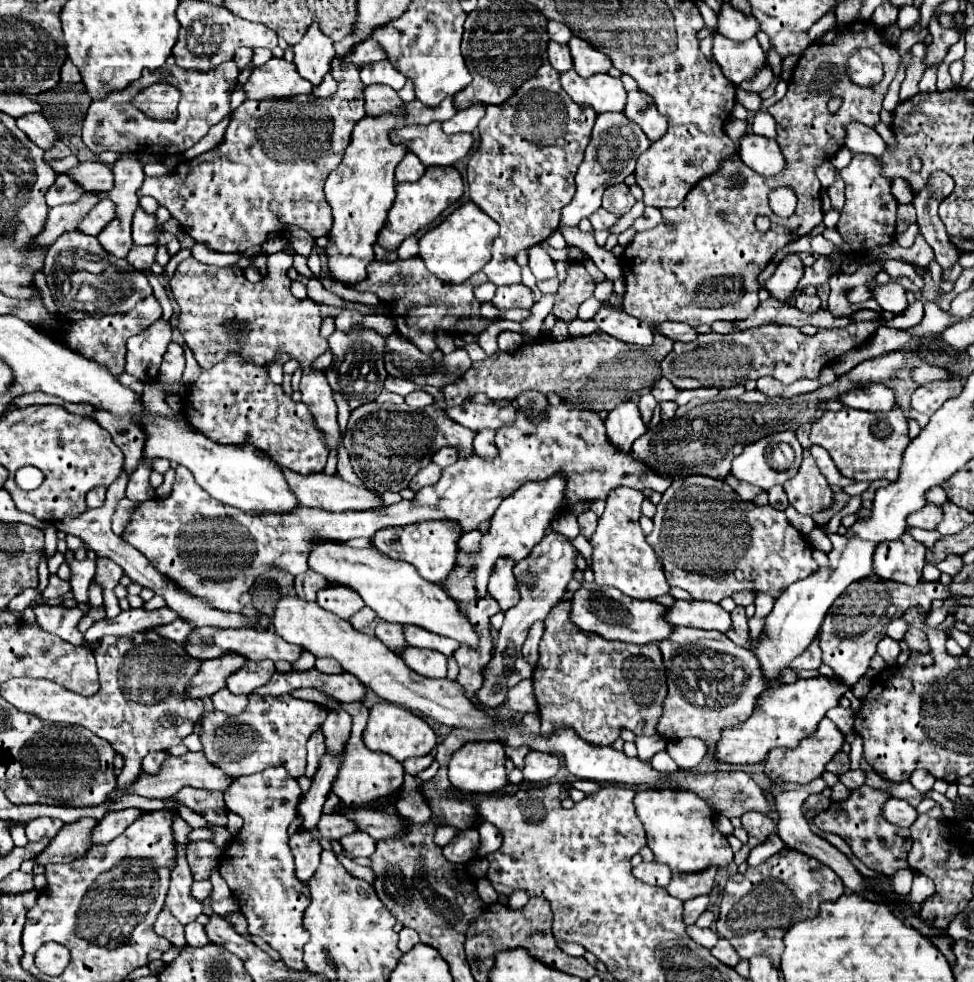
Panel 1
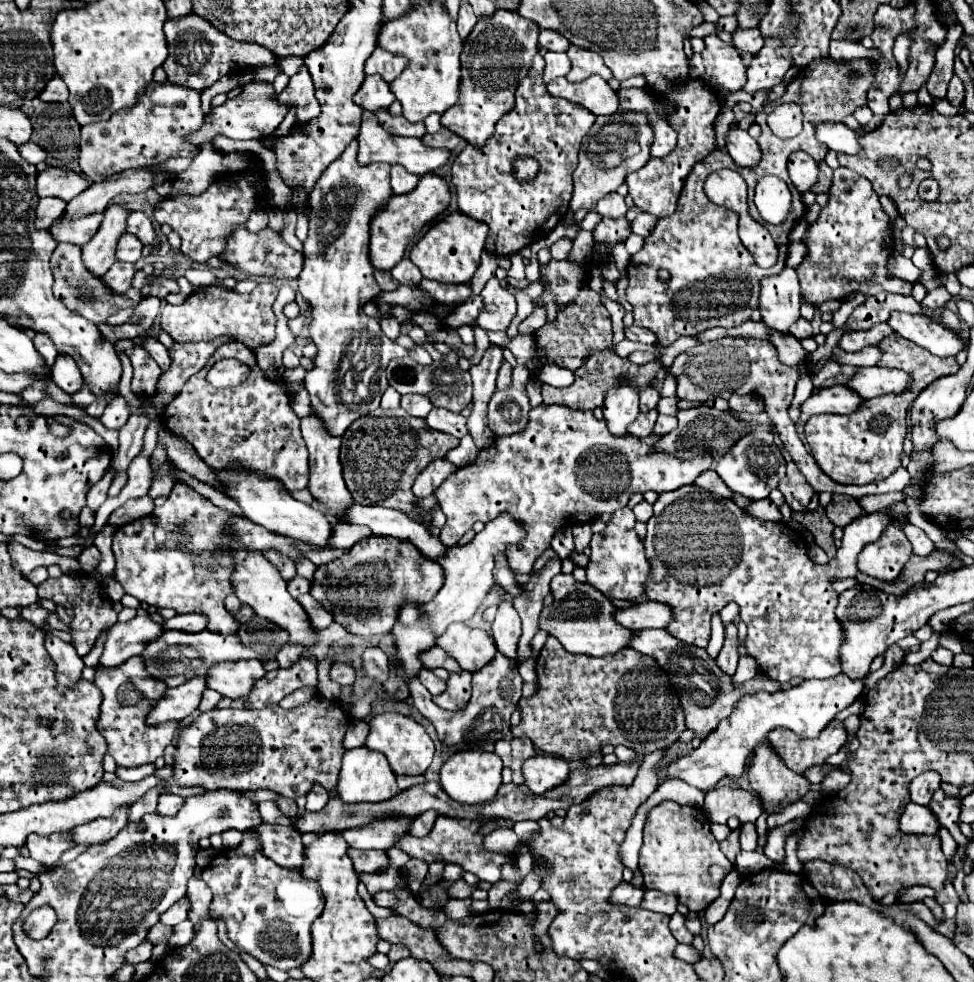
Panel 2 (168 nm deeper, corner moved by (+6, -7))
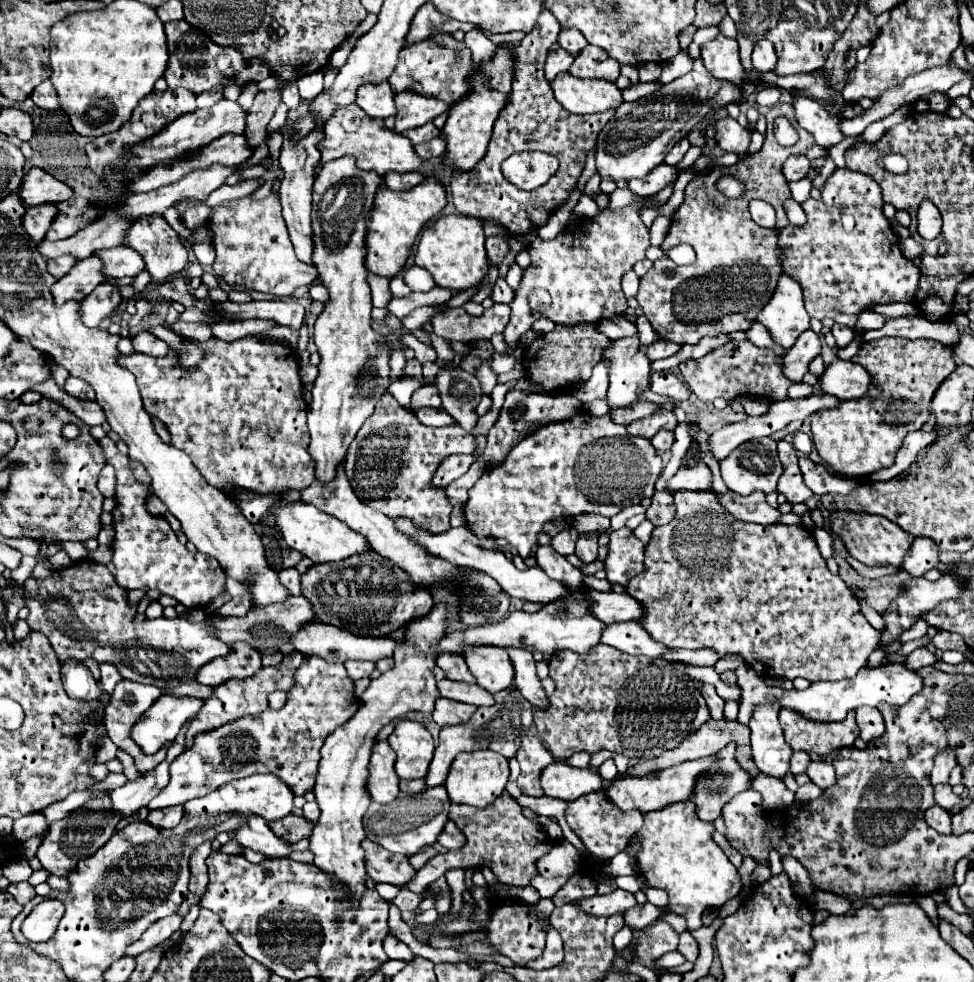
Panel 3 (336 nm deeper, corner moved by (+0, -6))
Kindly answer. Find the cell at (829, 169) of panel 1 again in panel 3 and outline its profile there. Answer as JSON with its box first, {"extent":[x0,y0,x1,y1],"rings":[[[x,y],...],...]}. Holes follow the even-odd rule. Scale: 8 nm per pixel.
{"extent":[783,155,809,181],"rings":[[[791,155],[783,163],[783,175],[787,181],[799,181],[807,177],[807,171],[809,171],[809,159],[803,155]]]}

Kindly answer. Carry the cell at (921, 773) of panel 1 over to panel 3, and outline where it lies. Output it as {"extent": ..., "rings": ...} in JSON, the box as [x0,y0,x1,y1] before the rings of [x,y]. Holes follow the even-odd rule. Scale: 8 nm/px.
{"extent":[931,749,957,785],"rings":[[[951,749],[949,751],[939,751],[933,761],[935,761],[935,767],[933,767],[933,773],[931,773],[931,783],[933,785],[947,783],[951,769],[957,765],[955,751],[951,751]]]}

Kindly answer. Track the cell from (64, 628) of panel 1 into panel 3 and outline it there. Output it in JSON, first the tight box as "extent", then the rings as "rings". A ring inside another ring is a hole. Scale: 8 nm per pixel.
{"extent":[61,661,101,701],"rings":[[[79,661],[63,663],[61,679],[63,679],[63,687],[71,699],[91,701],[91,699],[101,697],[101,691],[97,687],[97,681],[93,679],[91,671],[85,665],[81,665]]]}

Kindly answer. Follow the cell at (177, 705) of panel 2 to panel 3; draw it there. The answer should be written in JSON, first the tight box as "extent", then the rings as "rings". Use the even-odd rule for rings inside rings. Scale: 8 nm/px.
{"extent":[131,695,203,755],"rings":[[[161,695],[145,713],[139,723],[131,729],[131,739],[141,747],[145,755],[153,755],[165,743],[175,741],[183,723],[197,715],[203,707],[201,699],[195,697],[171,697]]]}

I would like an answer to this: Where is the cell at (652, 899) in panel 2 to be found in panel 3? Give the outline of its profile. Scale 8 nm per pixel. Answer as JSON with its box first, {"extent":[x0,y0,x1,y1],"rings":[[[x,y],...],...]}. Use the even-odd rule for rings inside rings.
{"extent":[623,903,667,931],"rings":[[[645,903],[645,905],[635,905],[631,907],[631,911],[625,911],[623,917],[625,917],[625,925],[629,929],[635,929],[635,931],[641,931],[643,927],[649,927],[659,915],[663,915],[667,909],[659,909],[651,903]]]}

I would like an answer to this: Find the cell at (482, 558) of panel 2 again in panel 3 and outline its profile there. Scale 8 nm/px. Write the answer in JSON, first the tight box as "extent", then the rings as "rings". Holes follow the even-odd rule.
{"extent":[309,603,447,907],"rings":[[[441,603],[435,605],[429,615],[409,623],[405,639],[395,649],[393,669],[383,673],[379,679],[371,681],[371,685],[361,695],[359,711],[347,723],[343,723],[343,727],[337,727],[337,731],[333,731],[321,747],[319,775],[313,787],[321,815],[309,837],[309,849],[315,853],[315,865],[319,869],[323,869],[329,875],[335,875],[337,879],[349,885],[353,893],[353,907],[359,905],[359,899],[367,889],[363,883],[367,873],[363,863],[363,849],[359,843],[365,839],[365,829],[361,821],[371,803],[367,795],[367,763],[371,757],[371,749],[377,743],[377,733],[387,723],[405,717],[409,711],[431,713],[435,701],[441,697],[437,681],[431,673],[435,667],[435,655],[431,647],[439,643],[445,635],[445,611],[447,605]]]}

